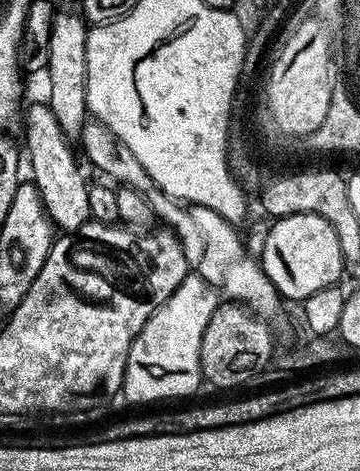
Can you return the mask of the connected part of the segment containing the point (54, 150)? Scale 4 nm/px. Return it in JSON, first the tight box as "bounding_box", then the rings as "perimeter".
{"bounding_box":[24,105,91,232],"perimeter":[[[27,105],[24,110],[24,122],[26,118],[26,146],[30,149],[28,170],[34,173],[33,184],[54,226],[62,232],[79,230],[84,223],[91,221],[88,179],[86,180],[81,168],[78,167],[79,155],[76,150],[76,155],[74,155],[73,148],[66,143],[69,142],[67,141],[68,135],[60,128],[49,105],[29,106]]]}

